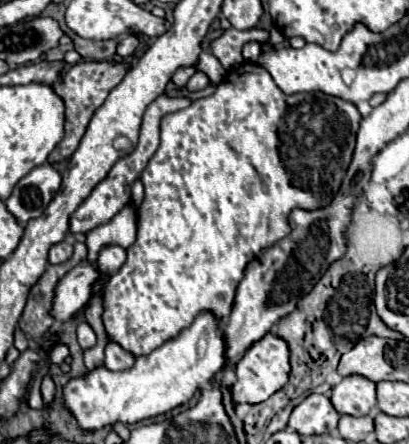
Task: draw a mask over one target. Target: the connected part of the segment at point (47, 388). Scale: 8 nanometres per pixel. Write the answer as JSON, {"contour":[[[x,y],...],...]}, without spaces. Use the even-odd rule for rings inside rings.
{"contour":[[[45,375],[43,381],[41,381],[41,393],[43,393],[43,401],[45,401],[45,403],[51,403],[51,401],[53,401],[55,385],[53,385],[53,379],[51,379],[49,375]]]}

